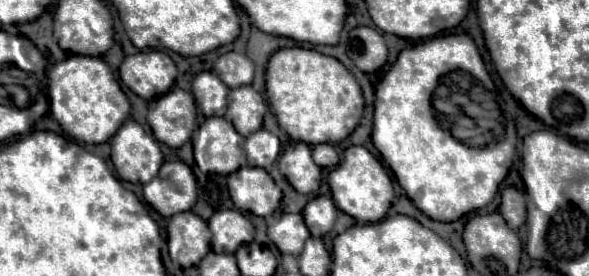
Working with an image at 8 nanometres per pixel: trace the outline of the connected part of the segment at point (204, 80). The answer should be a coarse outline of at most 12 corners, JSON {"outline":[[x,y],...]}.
{"outline":[[199,72],[193,96],[205,116],[223,116],[229,86]]}

